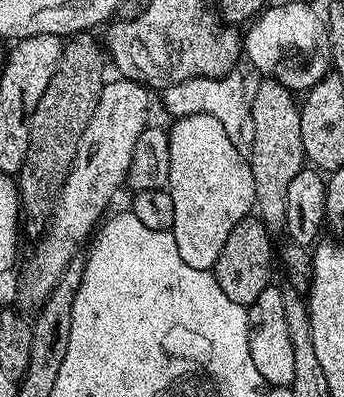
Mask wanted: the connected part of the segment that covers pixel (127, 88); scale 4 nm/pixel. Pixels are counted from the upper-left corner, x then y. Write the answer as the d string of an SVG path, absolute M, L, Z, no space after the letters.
M119 77L116 80L116 83L104 82L97 109L93 109L93 117L89 117L89 125L85 125L85 133L79 138L69 177L55 200L55 209L45 227L47 232L23 269L19 299L31 309L38 308L49 293L53 293L61 273L65 273L69 261L80 250L79 246L88 242L108 214L111 198L118 193L119 186L126 184L129 161L133 161L133 145L137 145L137 137L149 126L147 110L151 107L152 92L133 79Z

